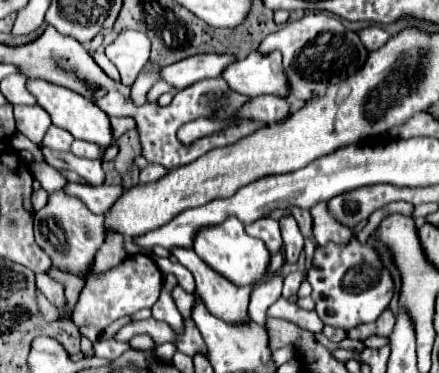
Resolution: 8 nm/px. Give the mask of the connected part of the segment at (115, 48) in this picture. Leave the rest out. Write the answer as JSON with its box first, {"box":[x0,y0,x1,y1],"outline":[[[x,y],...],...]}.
{"box":[107,30,151,86],"outline":[[[123,30],[107,48],[107,58],[117,66],[121,82],[133,86],[151,54],[151,40],[137,30]]]}

